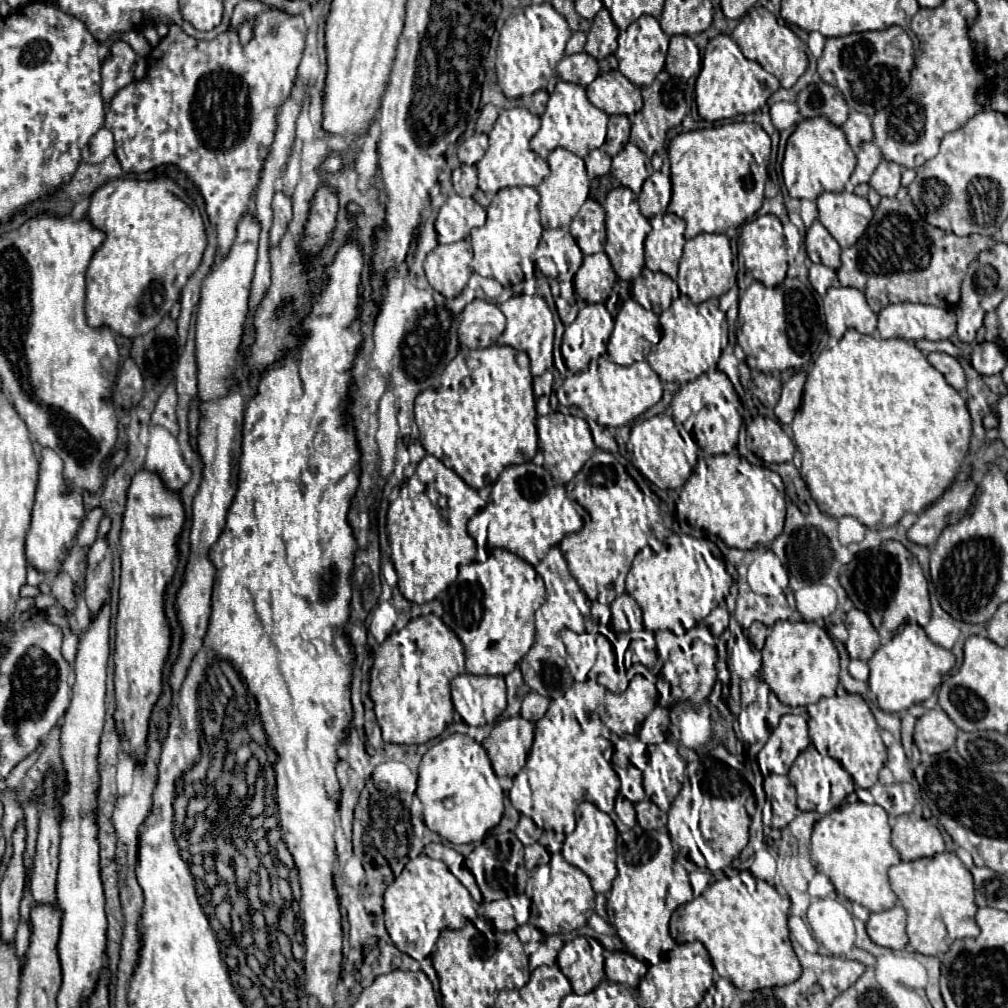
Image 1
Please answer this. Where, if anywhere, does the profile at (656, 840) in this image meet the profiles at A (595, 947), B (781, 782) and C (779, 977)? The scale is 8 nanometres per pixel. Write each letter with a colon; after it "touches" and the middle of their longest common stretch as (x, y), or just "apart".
A: apart
B: apart
C: touches (670, 919)

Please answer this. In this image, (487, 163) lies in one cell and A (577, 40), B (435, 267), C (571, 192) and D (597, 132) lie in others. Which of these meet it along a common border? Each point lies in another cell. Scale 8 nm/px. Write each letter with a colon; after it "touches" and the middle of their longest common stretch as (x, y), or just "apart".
A: apart
B: apart
C: touches (549, 172)
D: touches (532, 137)

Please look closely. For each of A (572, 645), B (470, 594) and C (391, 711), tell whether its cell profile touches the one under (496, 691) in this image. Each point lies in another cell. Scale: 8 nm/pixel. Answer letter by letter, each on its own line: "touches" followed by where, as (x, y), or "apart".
A: apart
B: touches (484, 674)
C: touches (450, 692)

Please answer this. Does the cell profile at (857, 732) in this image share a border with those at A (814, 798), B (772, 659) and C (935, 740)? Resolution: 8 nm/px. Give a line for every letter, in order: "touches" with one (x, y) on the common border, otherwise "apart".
A: touches (833, 758)
B: touches (824, 697)
C: apart

